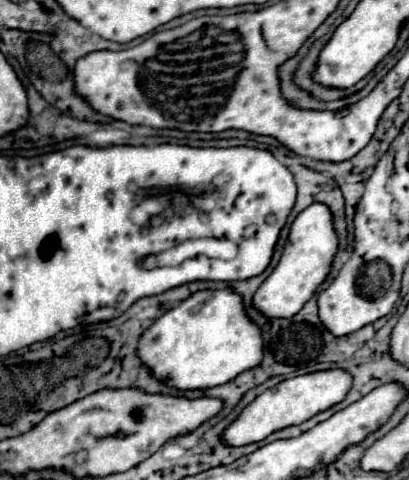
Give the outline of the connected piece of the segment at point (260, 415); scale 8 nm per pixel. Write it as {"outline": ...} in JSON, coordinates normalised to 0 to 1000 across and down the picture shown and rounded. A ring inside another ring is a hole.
{"outline":[[[836,769],[778,773],[778,777],[753,777],[753,781],[685,794],[675,806],[650,810],[616,840],[606,840],[587,856],[577,877],[567,877],[543,898],[538,915],[548,927],[562,927],[562,931],[587,931],[587,927],[641,919],[670,898],[685,898],[685,894],[709,890],[709,885],[733,885],[748,873],[758,873],[763,865],[797,856],[812,844],[831,840],[846,827],[846,819],[856,815],[856,806],[861,806],[861,785]]]}

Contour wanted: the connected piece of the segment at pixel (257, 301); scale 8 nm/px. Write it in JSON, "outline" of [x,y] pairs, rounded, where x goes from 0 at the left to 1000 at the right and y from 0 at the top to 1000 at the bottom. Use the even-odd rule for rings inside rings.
{"outline":[[[763,423],[719,456],[680,552],[621,610],[621,640],[655,665],[724,656],[807,569],[822,519],[826,494],[812,473],[812,444],[787,423]]]}

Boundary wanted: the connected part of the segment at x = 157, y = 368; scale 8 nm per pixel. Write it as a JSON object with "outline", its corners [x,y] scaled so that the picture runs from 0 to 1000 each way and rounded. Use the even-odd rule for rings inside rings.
{"outline":[[[567,602],[484,606],[435,640],[406,648],[342,698],[342,756],[411,806],[509,810],[548,802],[592,773],[636,760],[641,702],[636,685],[606,665],[592,619]]]}

